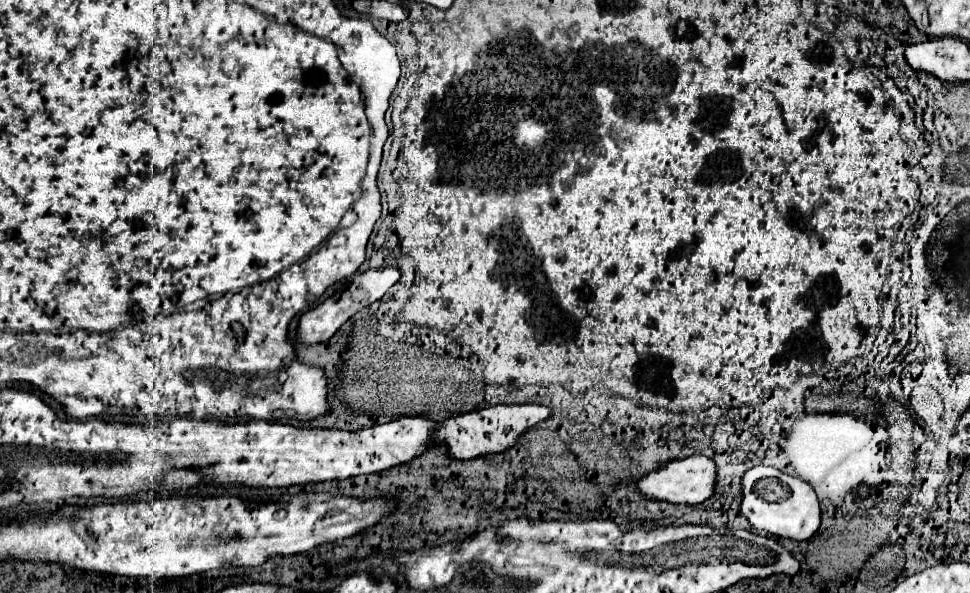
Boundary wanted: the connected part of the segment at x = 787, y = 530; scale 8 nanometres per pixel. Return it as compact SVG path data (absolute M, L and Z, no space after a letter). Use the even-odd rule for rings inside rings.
M753 466L741 476L741 514L755 530L763 530L777 538L809 540L819 528L819 502L815 490L793 476L779 472L773 466ZM789 492L789 494L787 494Z

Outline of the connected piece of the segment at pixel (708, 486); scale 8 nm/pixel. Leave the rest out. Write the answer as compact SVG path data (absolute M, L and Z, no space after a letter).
M697 454L697 456L685 458L685 460L669 460L667 464L659 466L657 470L643 474L641 478L635 480L635 490L641 492L643 496L673 502L673 504L681 504L681 502L683 504L701 504L703 500L707 500L713 494L715 478L717 478L717 470L715 470L713 460Z

